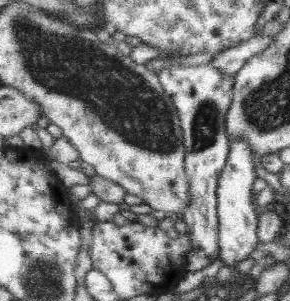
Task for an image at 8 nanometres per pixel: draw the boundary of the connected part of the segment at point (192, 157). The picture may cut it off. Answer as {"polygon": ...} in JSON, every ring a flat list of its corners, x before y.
{"polygon":[[211,62,200,66,182,66,175,63,158,72,164,89,172,96,180,112,184,146,186,147,185,168,189,175,192,193,189,207,181,215,192,238,192,251,188,252,189,272,199,272,220,258,220,216,218,208,218,186,220,174,228,164,232,140,228,136,227,114,233,103,236,79,225,75]]}

